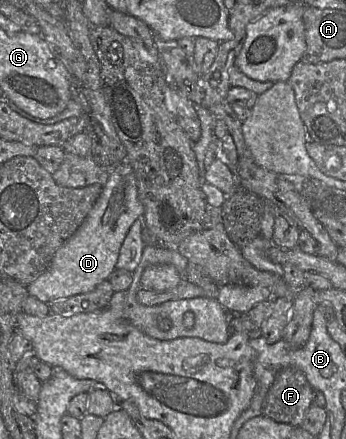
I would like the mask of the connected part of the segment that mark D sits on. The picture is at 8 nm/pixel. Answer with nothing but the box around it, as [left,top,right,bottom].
[27,162,143,304]

